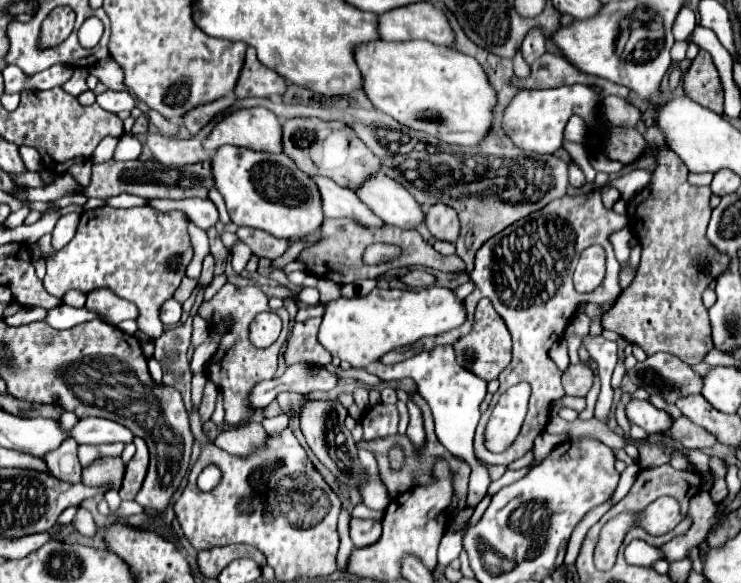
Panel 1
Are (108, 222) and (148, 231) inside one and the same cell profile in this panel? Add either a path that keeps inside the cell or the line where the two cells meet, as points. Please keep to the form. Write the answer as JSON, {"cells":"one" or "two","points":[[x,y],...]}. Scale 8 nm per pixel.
{"cells":"one","points":[[128,224]]}

